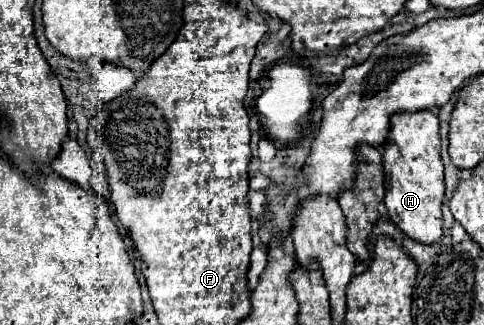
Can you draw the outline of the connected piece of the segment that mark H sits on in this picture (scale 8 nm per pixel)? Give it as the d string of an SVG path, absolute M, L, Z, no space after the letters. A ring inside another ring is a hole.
M402 112L392 116L390 138L384 146L384 184L388 218L408 238L420 244L438 244L444 236L444 166L440 160L440 134L434 112Z

